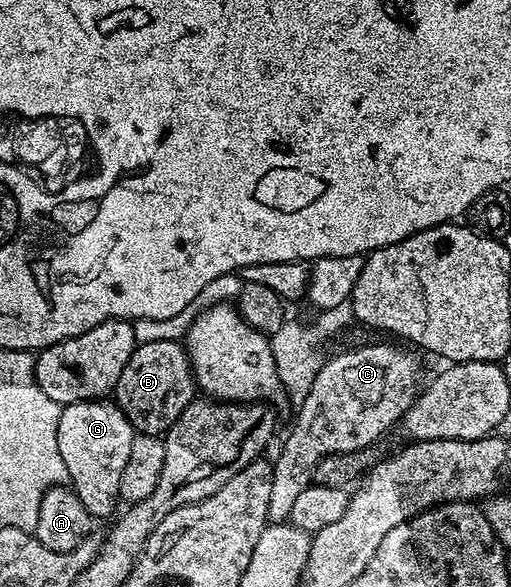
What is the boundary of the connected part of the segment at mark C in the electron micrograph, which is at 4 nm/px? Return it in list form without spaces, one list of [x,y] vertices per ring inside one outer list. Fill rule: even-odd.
[[[357,346],[323,362],[307,400],[296,407],[297,423],[286,436],[281,455],[273,462],[270,523],[281,524],[288,519],[299,492],[310,486],[315,468],[327,455],[368,450],[400,423],[418,398],[422,385],[417,375],[421,362],[409,350],[397,346]]]

